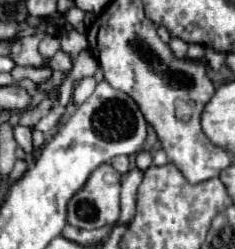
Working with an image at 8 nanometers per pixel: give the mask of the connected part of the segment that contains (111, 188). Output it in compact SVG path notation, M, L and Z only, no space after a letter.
M105 163L99 167L85 187L69 201L69 223L81 229L97 229L115 223L121 215L121 175Z

